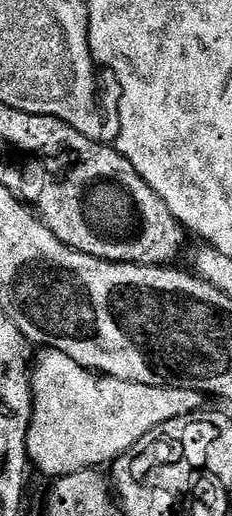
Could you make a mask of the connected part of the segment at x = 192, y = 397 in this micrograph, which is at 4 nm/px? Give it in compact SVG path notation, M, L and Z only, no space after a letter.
M47 349L42 359L32 366L32 389L34 391L34 411L30 421L30 431L26 437L26 457L38 465L50 480L68 476L72 472L102 468L113 464L122 454L132 449L142 437L166 421L176 421L178 417L197 414L207 404L206 398L198 390L186 386L153 386L150 380L118 379L86 369L60 349Z

